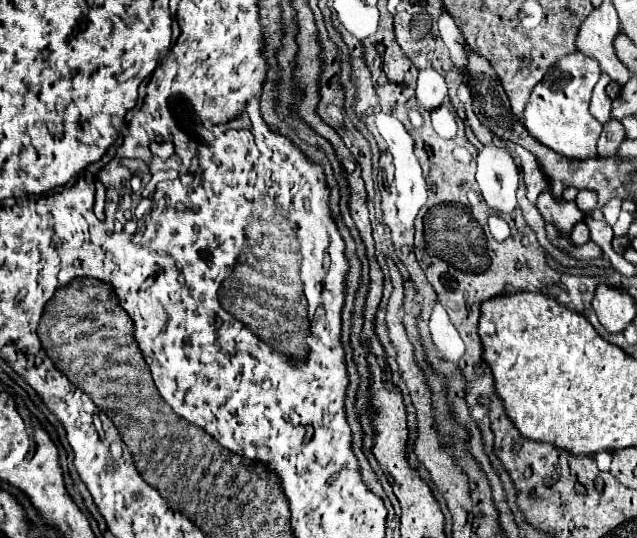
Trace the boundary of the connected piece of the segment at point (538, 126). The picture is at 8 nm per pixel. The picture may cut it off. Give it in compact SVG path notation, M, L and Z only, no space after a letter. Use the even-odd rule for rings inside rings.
M580 52L568 54L560 58L552 70L544 76L542 82L530 94L528 106L522 114L522 122L526 130L540 144L548 146L556 154L572 160L584 160L596 156L596 142L602 132L602 124L590 114L590 94L600 78L600 68L596 60L582 56ZM564 80L564 82L562 82Z

